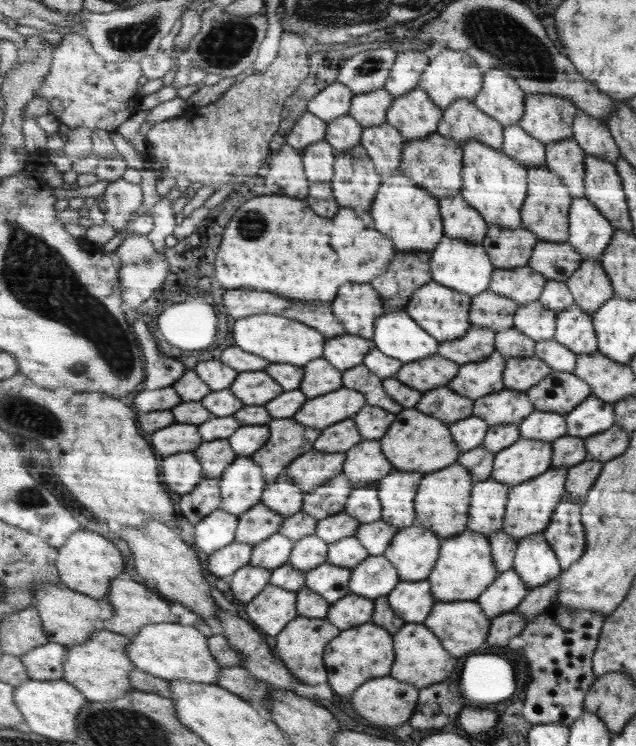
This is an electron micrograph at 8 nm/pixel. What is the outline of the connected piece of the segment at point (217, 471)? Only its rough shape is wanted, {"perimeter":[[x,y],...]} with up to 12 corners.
{"perimeter":[[226,438],[193,451],[204,479],[219,479],[238,457]]}

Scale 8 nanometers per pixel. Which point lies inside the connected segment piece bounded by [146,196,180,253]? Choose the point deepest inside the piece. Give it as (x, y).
(165, 221)

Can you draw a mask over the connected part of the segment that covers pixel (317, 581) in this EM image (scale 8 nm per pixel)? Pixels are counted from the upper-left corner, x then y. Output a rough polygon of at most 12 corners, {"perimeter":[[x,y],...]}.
{"perimeter":[[326,562],[306,573],[305,587],[331,604],[352,592],[353,570]]}

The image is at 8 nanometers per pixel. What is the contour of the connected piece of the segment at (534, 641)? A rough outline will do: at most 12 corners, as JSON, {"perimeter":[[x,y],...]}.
{"perimeter":[[555,603],[521,632],[522,716],[572,728],[604,616]]}

